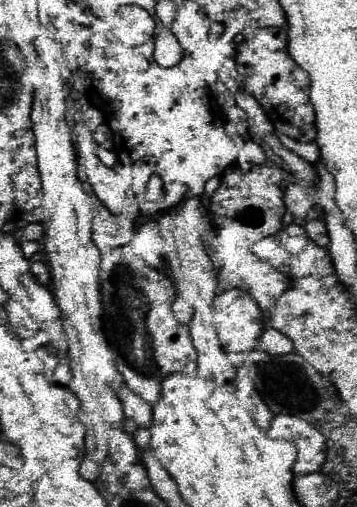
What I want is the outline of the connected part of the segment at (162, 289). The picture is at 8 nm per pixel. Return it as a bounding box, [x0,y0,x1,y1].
[93,209,197,405]

